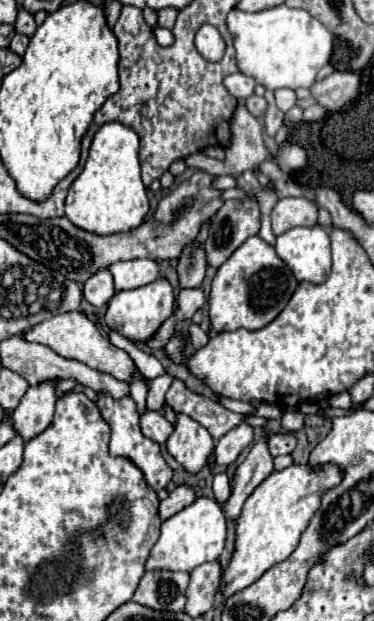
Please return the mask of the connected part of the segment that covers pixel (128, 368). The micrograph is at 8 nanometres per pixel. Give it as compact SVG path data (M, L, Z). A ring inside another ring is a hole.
M67 312L63 316L53 316L51 320L43 320L39 322L35 328L27 330L23 334L23 338L27 342L39 342L49 346L53 352L57 352L63 358L71 358L71 360L79 360L83 364L87 364L89 368L95 368L99 372L111 374L117 380L123 382L131 382L131 372L133 372L133 360L127 356L127 352L115 348L107 338L101 336L101 332L97 330L97 326L81 312Z

